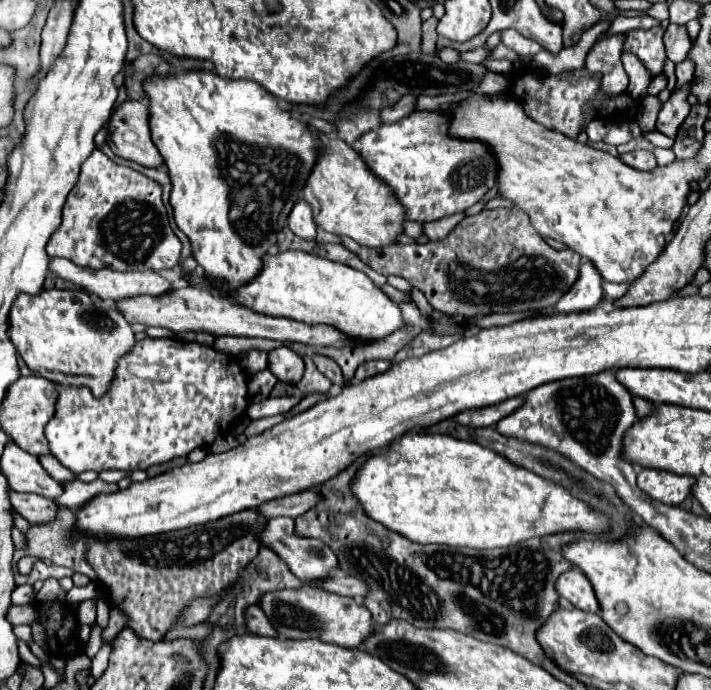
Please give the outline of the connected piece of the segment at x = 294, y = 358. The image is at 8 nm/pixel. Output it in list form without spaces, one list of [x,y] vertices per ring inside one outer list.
[[[275,349],[269,353],[269,371],[283,383],[299,383],[303,377],[303,359],[291,349]]]

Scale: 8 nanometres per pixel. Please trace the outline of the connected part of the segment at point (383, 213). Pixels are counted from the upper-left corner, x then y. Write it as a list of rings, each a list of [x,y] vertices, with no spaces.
[[[323,135],[321,153],[301,197],[309,201],[313,219],[321,229],[339,237],[351,237],[359,245],[387,247],[395,245],[397,237],[403,235],[405,207],[395,201],[393,189],[369,171],[353,147],[337,137]]]

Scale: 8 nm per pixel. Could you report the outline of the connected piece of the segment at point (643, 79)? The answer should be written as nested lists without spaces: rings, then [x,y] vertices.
[[[623,55],[621,59],[623,59],[623,67],[625,67],[627,75],[629,75],[629,89],[627,89],[627,93],[633,99],[637,99],[637,101],[645,99],[647,87],[649,87],[653,77],[647,73],[643,63],[639,63],[639,59],[635,55]]]

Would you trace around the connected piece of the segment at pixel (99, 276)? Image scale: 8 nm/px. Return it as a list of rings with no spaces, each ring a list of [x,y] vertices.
[[[51,259],[49,263],[49,269],[75,283],[75,285],[81,285],[83,289],[87,289],[89,293],[95,293],[97,297],[101,299],[113,299],[113,301],[119,301],[119,299],[125,299],[125,297],[137,297],[137,295],[151,295],[151,297],[161,297],[169,291],[173,291],[173,283],[169,283],[167,279],[163,279],[159,273],[151,273],[151,271],[131,271],[131,273],[121,273],[121,271],[111,271],[111,269],[83,269],[67,259]]]

